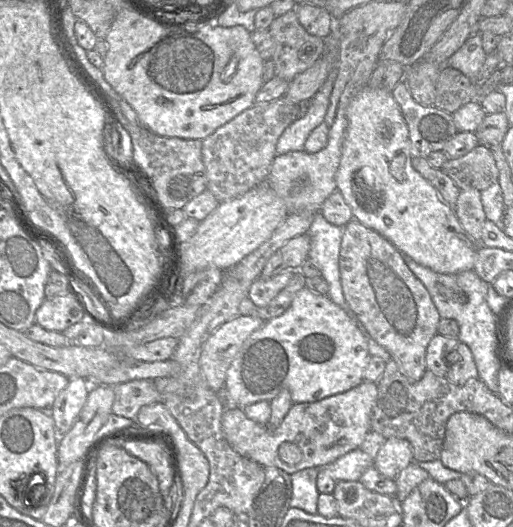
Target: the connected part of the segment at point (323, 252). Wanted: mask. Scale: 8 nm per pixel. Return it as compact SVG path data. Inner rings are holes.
M316 212L307 234L310 237L309 258L320 269L321 276L328 283L327 296L345 311L361 331L367 340L370 356L380 357L387 363L391 359L389 352L370 336L343 295L339 270L343 228L329 223L320 212Z

